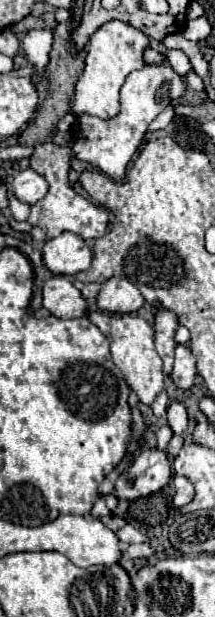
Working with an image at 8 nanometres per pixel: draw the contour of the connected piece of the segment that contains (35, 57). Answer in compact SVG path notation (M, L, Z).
M28 30L22 40L22 50L36 70L36 78L42 80L46 76L46 64L48 64L48 52L52 46L52 30Z

